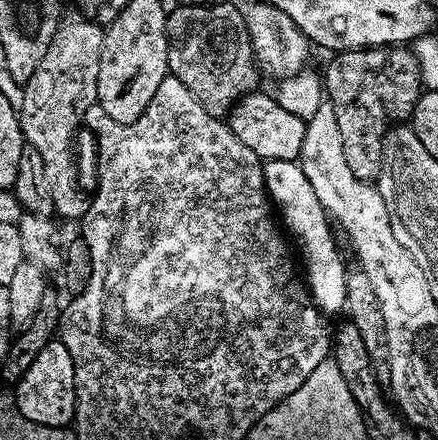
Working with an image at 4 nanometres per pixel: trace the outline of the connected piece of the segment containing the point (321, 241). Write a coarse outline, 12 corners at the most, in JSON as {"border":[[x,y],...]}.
{"border":[[293,159],[265,164],[268,194],[302,246],[304,277],[327,316],[346,305],[347,271],[319,188]]}

